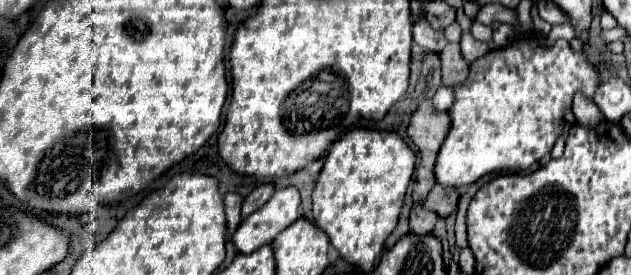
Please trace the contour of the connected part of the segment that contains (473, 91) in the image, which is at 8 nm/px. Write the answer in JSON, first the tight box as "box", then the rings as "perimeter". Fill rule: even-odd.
{"box":[434,38,598,188],"perimeter":[[[528,38],[526,42],[514,40],[510,46],[520,48],[514,58],[506,58],[506,50],[490,50],[482,58],[470,64],[468,80],[454,88],[456,102],[450,110],[452,128],[440,148],[434,178],[444,188],[462,188],[488,172],[500,168],[526,170],[548,154],[564,128],[564,112],[572,108],[572,98],[576,92],[592,96],[598,86],[598,72],[590,66],[582,52],[574,52],[566,40],[558,40],[554,46],[542,46],[540,38]]]}

